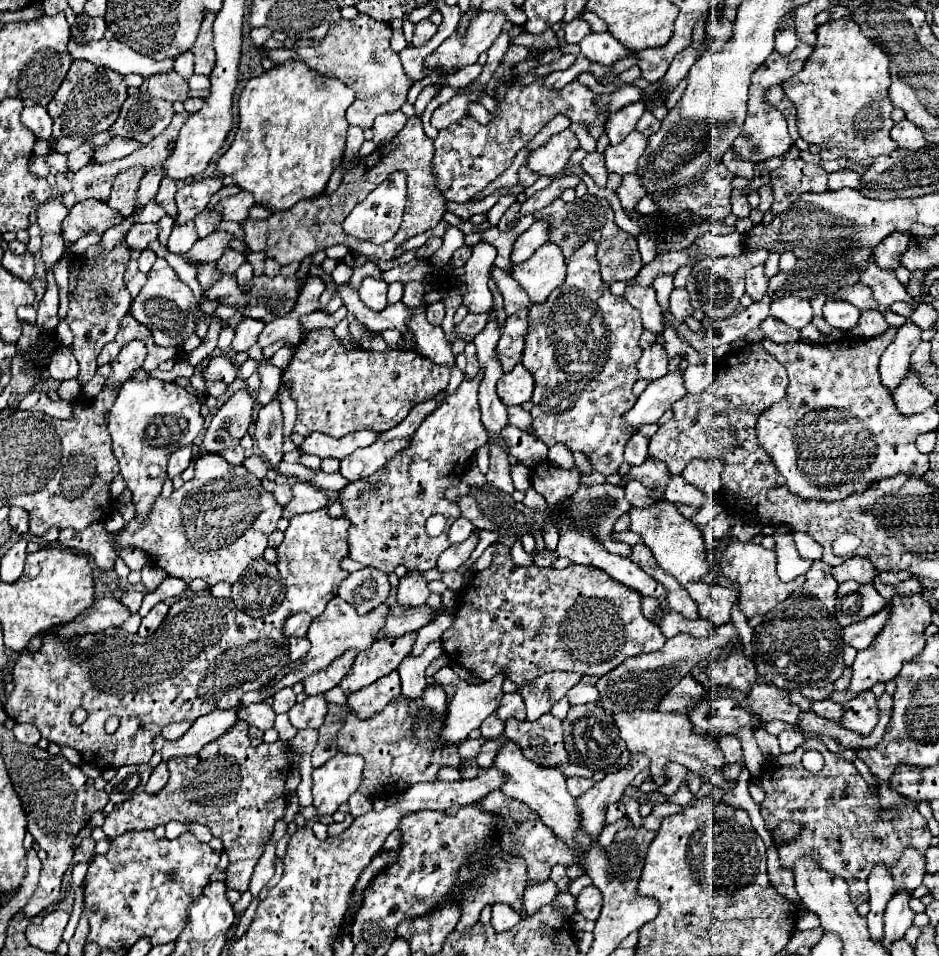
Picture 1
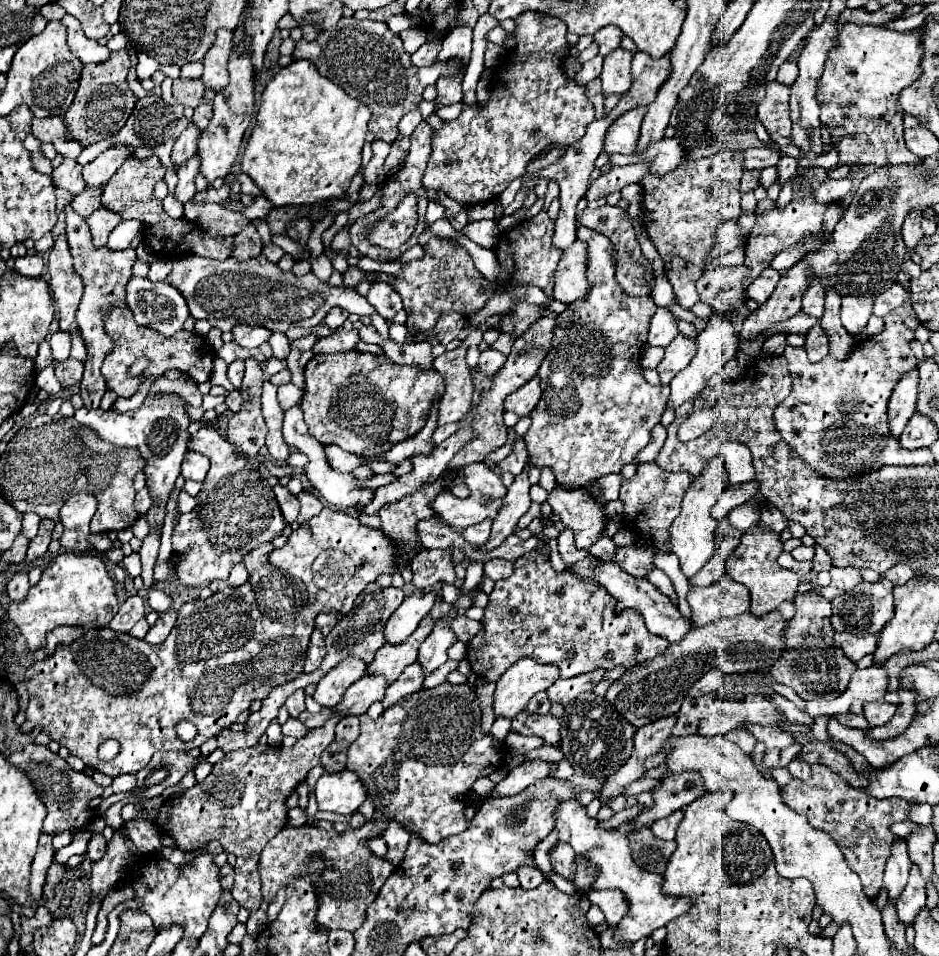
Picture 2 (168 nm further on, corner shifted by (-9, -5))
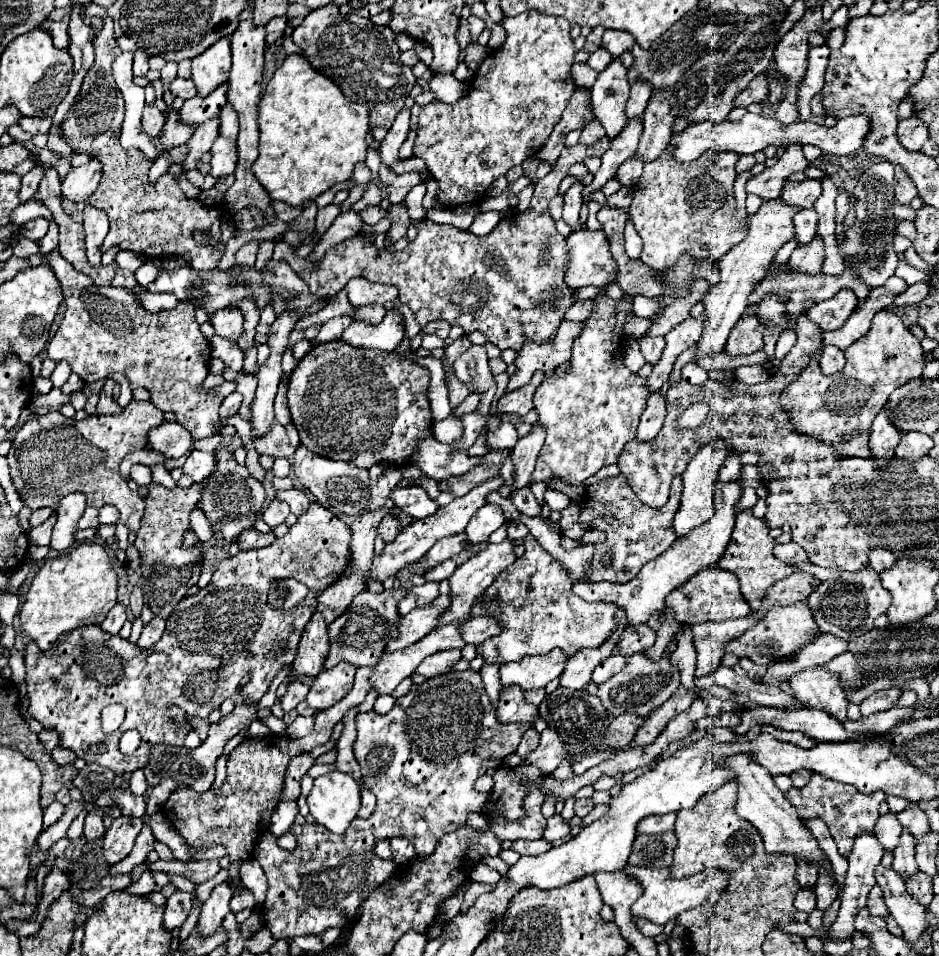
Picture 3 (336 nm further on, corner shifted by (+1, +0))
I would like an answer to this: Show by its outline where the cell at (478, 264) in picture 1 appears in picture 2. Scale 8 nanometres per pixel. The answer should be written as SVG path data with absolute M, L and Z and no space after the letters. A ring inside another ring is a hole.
M472 329L470 335L462 341L462 345L454 351L446 351L434 357L434 369L446 381L446 393L438 403L438 425L458 421L472 405L472 377L470 369L464 361L464 353L468 347L478 345L482 341L482 329Z

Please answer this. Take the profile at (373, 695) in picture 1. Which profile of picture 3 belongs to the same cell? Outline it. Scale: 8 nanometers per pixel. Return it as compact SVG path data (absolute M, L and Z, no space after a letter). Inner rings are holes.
M444 650L444 652L436 652L432 656L428 656L416 670L416 674L424 676L424 678L432 678L438 674L448 672L458 660L462 658L460 650Z

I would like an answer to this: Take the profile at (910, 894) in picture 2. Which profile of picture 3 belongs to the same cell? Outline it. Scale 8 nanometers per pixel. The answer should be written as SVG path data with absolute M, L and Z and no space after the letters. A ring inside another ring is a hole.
M904 828L900 836L900 844L894 848L894 864L892 864L892 868L902 878L910 878L918 872L918 864L914 860L914 846L916 842L912 840L912 834Z

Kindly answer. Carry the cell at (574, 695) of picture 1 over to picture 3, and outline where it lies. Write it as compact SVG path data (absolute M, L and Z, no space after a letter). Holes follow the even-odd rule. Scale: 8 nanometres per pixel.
M610 656L610 658L606 658L600 666L594 668L592 680L594 680L594 682L604 682L604 680L608 680L612 674L620 672L624 666L626 666L626 658L624 658L624 656Z

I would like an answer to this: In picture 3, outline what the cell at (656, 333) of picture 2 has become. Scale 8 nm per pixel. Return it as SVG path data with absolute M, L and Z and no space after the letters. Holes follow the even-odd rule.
M642 336L638 342L640 342L642 356L646 358L646 362L648 362L650 366L654 366L656 360L660 360L660 356L662 356L662 352L664 352L664 346L666 346L664 338L646 338L646 336Z

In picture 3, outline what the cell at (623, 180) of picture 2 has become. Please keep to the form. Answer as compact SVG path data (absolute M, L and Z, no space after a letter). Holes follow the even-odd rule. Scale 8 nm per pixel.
M672 86L654 90L652 98L644 110L644 132L642 132L638 152L636 152L638 156L644 158L644 162L656 160L672 138L674 114L670 108L668 92L672 92Z

